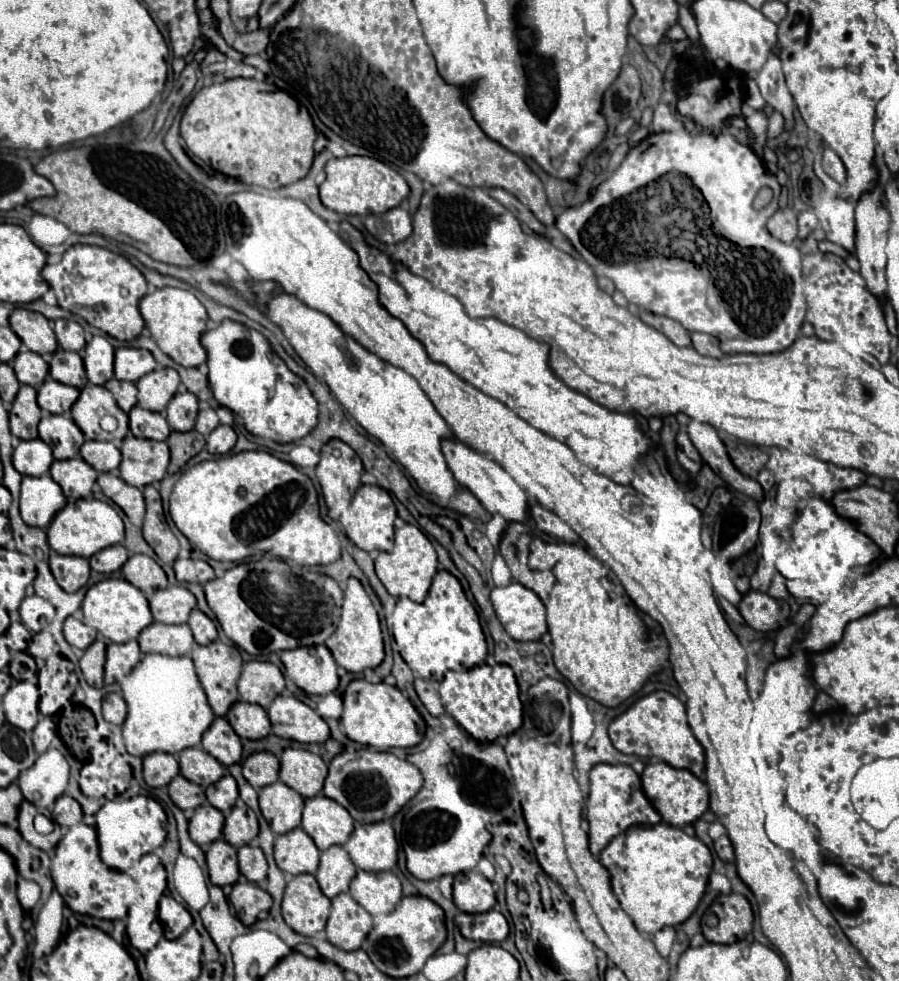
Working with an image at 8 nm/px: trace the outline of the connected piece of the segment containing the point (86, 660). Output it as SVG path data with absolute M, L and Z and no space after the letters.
M95 640L83 654L83 658L79 660L79 666L89 682L89 686L93 688L101 688L103 686L103 652L105 652L107 644L105 640Z

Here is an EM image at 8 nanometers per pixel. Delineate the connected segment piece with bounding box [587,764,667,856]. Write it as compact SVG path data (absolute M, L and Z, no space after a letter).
M597 764L593 770L591 770L591 774L589 774L589 800L587 800L587 822L589 822L589 850L595 854L595 856L599 856L599 852L609 844L609 840L611 838L615 838L617 834L621 834L621 832L625 832L627 828L631 828L631 826L635 826L635 824L643 824L643 825L653 825L657 823L666 823L663 822L663 818L659 816L659 812L653 808L653 804L649 802L649 798L645 796L645 792L643 792L643 782L641 782L641 775L637 774L631 766L625 766L625 764Z

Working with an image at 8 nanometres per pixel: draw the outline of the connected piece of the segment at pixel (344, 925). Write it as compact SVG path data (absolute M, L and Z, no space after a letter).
M339 894L331 902L333 906L325 926L327 940L347 952L359 948L367 932L373 928L371 914L357 904L351 894Z

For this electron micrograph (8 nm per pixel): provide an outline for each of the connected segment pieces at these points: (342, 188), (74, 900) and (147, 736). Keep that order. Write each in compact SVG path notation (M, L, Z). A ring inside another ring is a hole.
M345 156L333 158L325 166L327 180L319 186L321 202L339 214L383 214L399 206L409 196L409 184L397 171L395 166L367 156Z
M73 826L59 842L51 864L51 878L65 904L77 912L103 920L125 920L129 904L135 900L135 882L121 872L107 870L99 860L97 834L91 826Z
M143 654L141 662L127 672L121 696L127 704L123 736L137 736L137 742L173 738L177 740L177 754L185 748L199 746L203 732L209 728L211 720L215 720L215 712L207 704L207 696L199 684L189 654Z

